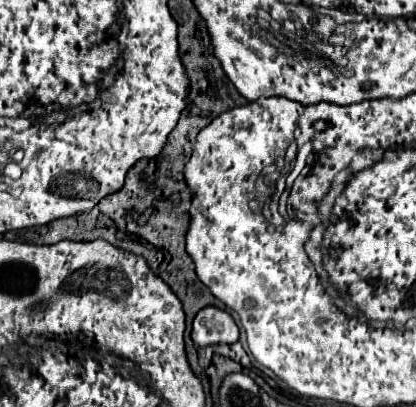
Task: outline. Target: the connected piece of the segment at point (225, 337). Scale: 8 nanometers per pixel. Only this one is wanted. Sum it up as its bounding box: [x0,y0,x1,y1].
[191,306,239,346]

